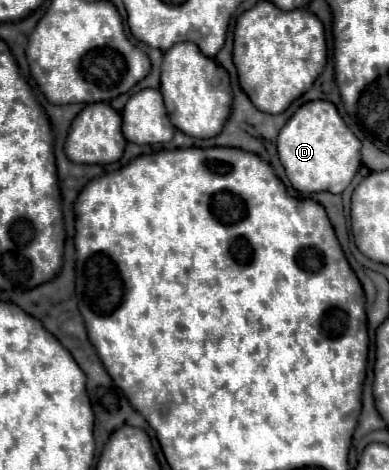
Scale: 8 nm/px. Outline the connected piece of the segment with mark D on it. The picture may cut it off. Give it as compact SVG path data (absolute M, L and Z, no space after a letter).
M306 102L278 134L280 162L298 192L342 194L360 168L360 140L346 126L332 102Z

